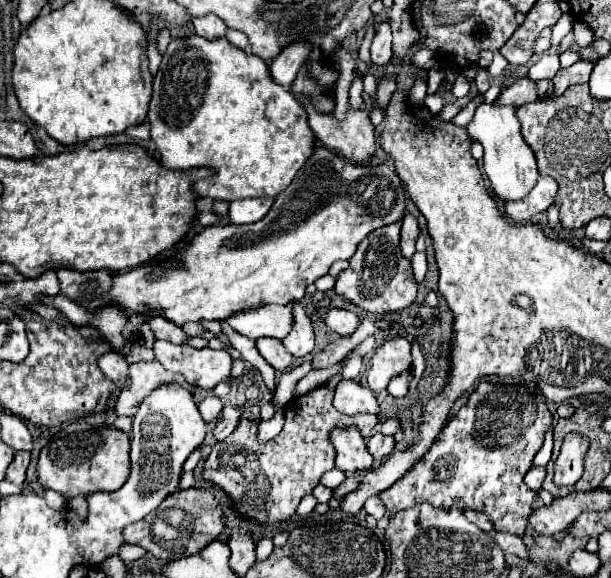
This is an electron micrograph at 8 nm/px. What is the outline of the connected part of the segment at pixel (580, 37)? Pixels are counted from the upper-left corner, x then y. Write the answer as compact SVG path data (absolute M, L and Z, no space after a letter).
M576 22L574 24L574 36L578 46L590 46L594 40L594 34L590 30L590 26L586 26L586 22Z

